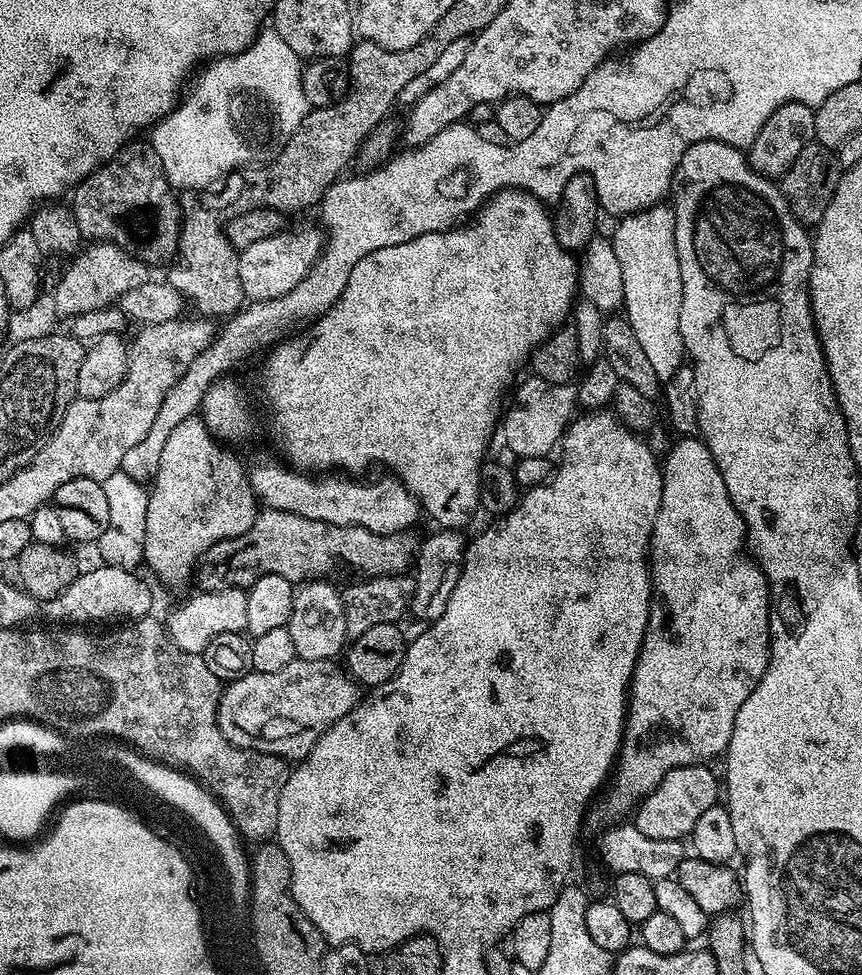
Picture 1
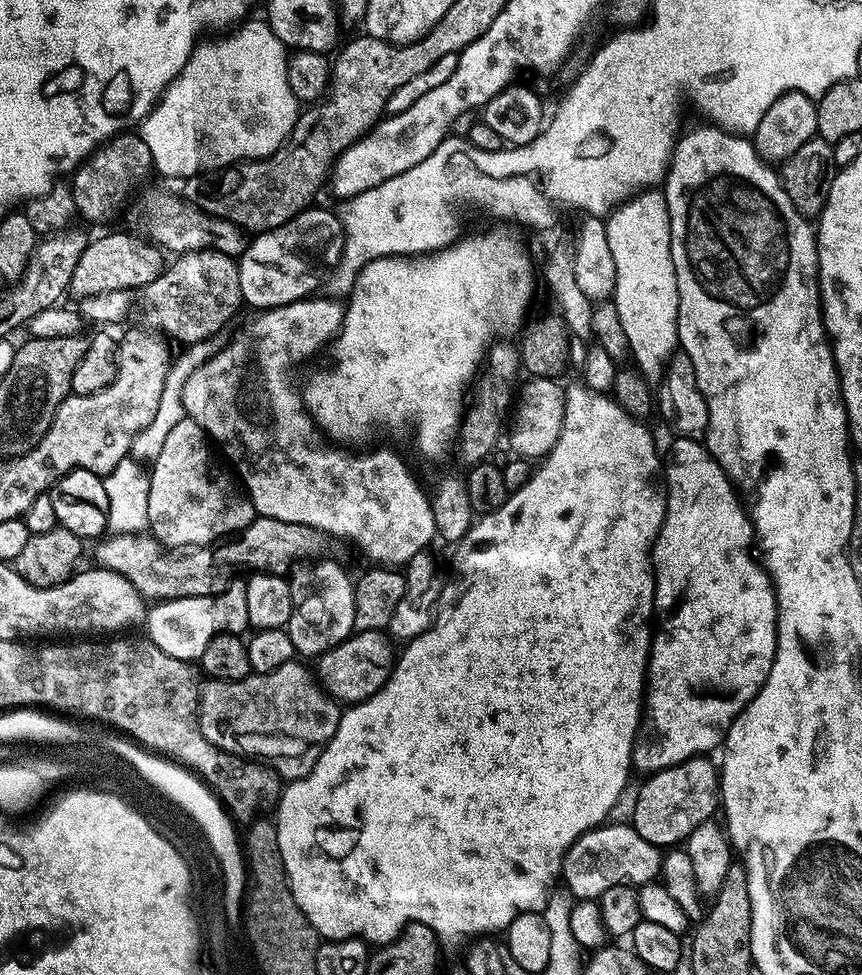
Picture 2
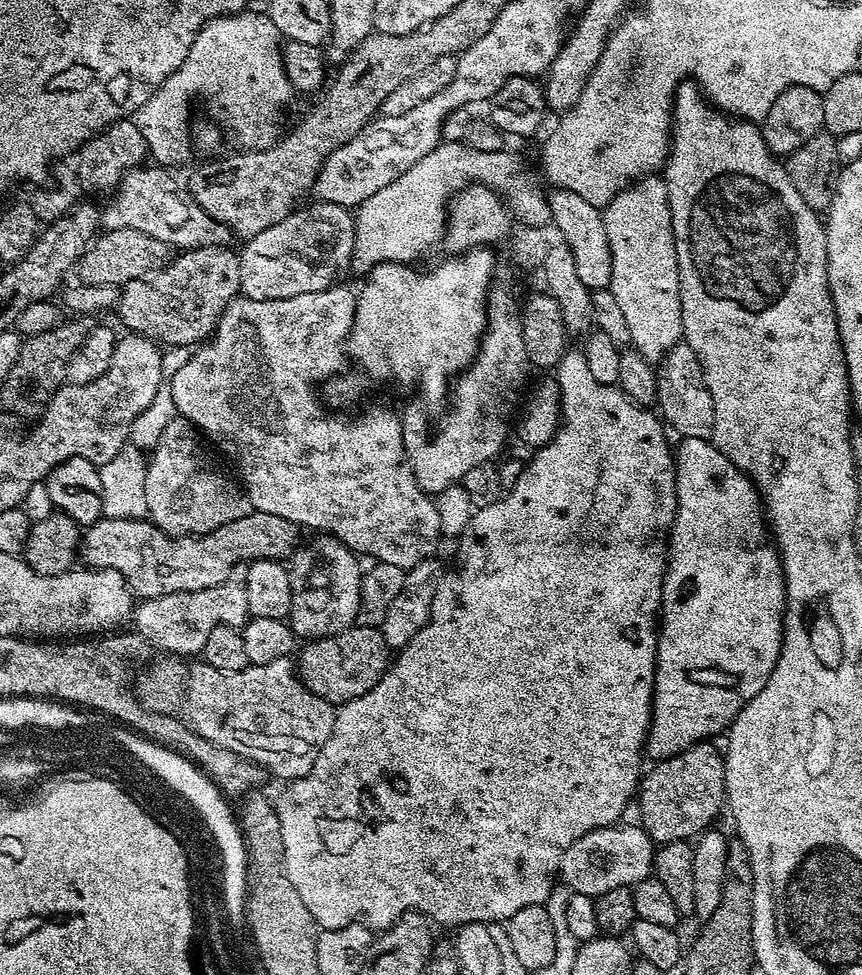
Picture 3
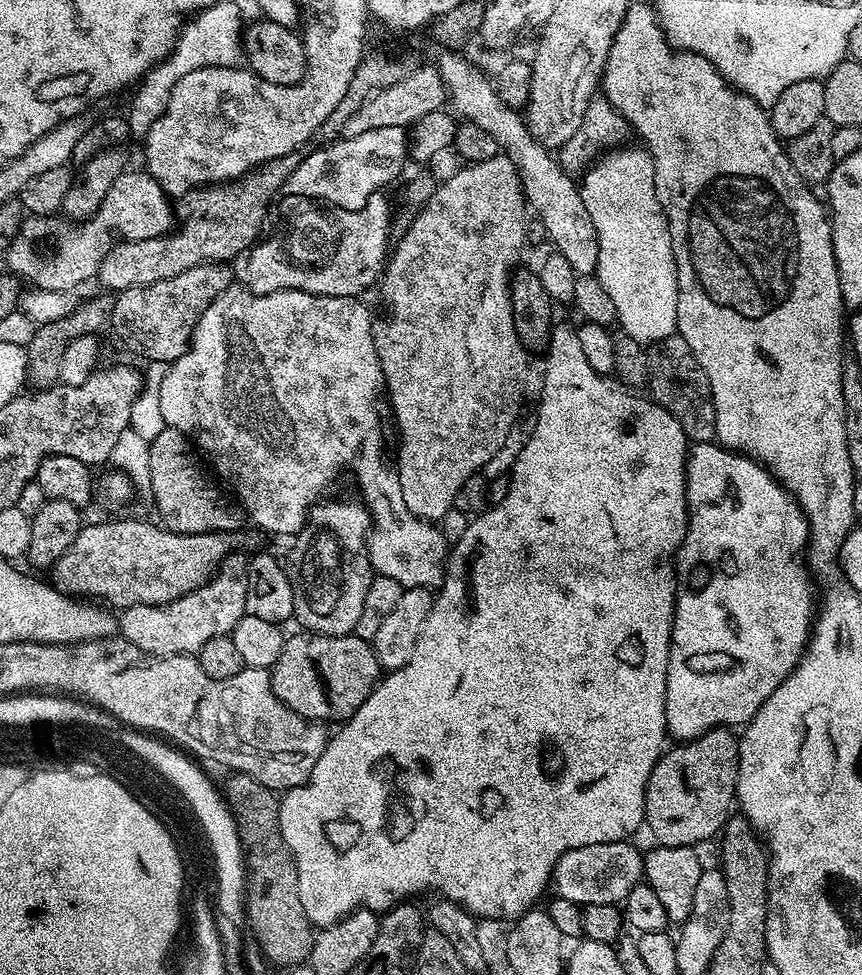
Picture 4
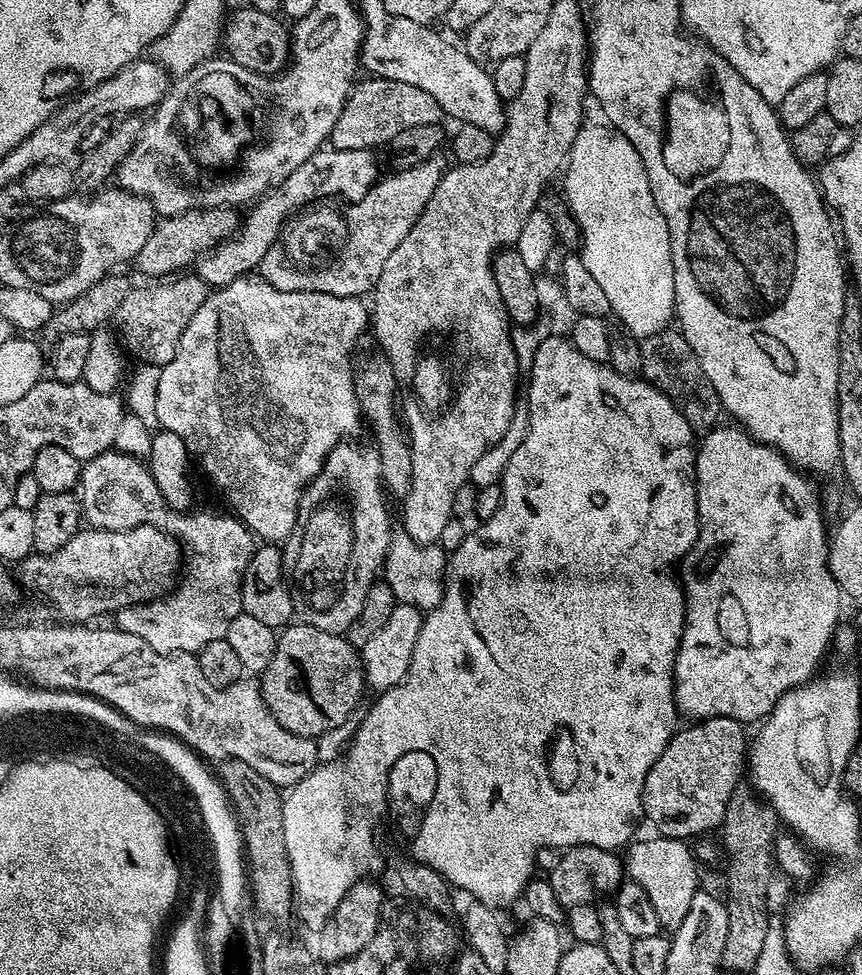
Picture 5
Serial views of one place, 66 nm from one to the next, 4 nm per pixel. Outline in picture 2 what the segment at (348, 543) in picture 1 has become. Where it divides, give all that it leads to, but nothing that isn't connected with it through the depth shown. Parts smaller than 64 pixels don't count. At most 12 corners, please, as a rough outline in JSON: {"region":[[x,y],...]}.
{"region":[[257,516],[211,546],[169,554],[112,534],[95,563],[152,602],[216,596],[232,568],[287,573],[325,533]]}

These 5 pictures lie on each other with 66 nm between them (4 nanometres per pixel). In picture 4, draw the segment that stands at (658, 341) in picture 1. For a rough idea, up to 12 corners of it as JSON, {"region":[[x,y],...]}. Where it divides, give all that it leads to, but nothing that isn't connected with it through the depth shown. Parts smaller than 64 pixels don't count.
{"region":[[652,158],[583,173],[594,273],[623,335],[677,335],[678,274]]}

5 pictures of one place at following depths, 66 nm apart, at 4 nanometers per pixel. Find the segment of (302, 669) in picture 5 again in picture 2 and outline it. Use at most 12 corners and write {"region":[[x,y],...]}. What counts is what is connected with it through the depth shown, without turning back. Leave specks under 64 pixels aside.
{"region":[[384,630],[353,631],[318,657],[320,683],[359,704],[387,682],[398,652]]}

